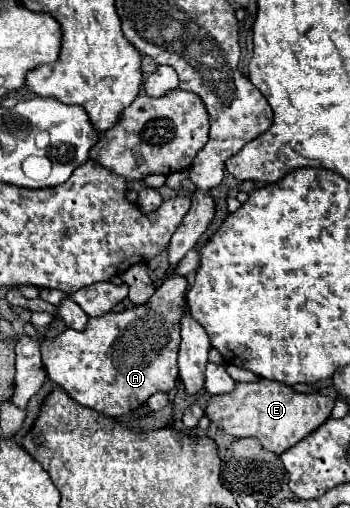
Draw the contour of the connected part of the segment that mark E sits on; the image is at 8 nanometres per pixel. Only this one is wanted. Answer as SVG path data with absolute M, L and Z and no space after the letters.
M260 378L258 382L236 382L236 388L232 392L212 396L204 414L226 434L234 438L258 438L264 450L280 456L304 440L304 436L312 434L320 424L324 424L332 408L334 400L328 396L300 394L286 384Z

